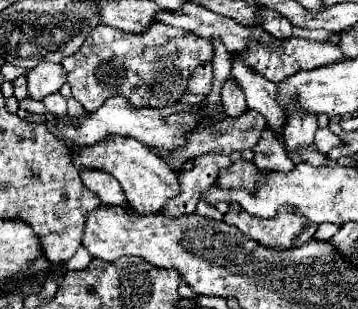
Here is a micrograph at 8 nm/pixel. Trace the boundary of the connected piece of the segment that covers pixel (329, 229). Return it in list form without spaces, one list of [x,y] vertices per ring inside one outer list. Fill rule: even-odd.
[[[321,223],[314,235],[314,239],[318,241],[328,241],[339,230],[339,225],[333,223]]]

